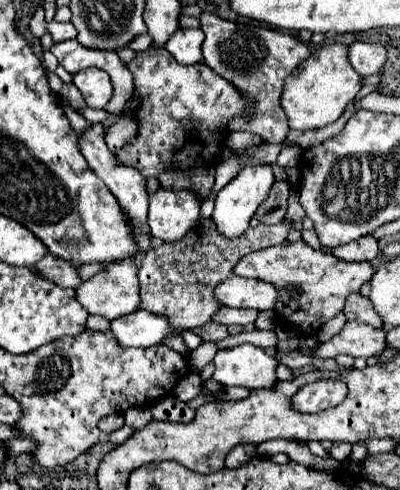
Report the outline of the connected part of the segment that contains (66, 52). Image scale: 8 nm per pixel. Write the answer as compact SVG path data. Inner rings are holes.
M76 39L54 43L52 53L56 55L58 63L68 71L68 73L78 73L88 67L98 67L104 69L114 85L114 97L106 105L106 111L114 115L122 115L124 103L132 97L134 87L132 87L132 73L128 71L128 65L120 59L116 51L108 49L84 49Z

